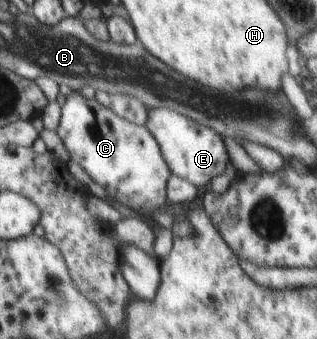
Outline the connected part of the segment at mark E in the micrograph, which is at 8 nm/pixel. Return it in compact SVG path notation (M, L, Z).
M148 108L149 121L146 125L159 142L165 161L172 174L189 180L195 186L209 186L213 180L225 173L225 166L230 162L223 138L217 130L199 124L184 113L169 108Z

